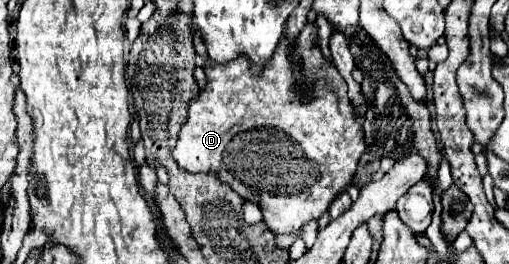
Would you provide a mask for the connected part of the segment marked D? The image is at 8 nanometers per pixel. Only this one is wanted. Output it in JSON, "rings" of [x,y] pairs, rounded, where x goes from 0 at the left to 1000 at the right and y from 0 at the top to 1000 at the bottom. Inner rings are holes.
{"rings":[[[593,117],[578,155],[554,140],[534,223],[523,231],[511,277],[495,269],[495,239],[483,208],[468,208],[440,246],[405,223],[401,277],[405,322],[389,345],[385,375],[373,383],[369,458],[358,473],[346,549],[334,564],[350,633],[373,655],[424,663],[479,761],[503,769],[519,814],[519,845],[538,890],[582,883],[601,845],[625,837],[656,746],[680,723],[719,564],[711,451],[684,367],[680,307],[660,246],[633,208],[625,117]],[[582,208],[597,299],[593,322],[585,322],[578,292],[582,239],[574,216]]]}

